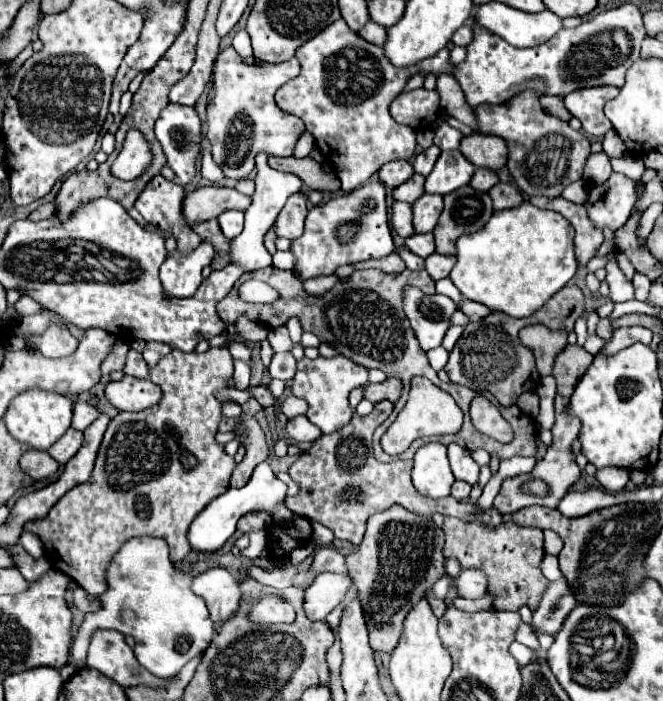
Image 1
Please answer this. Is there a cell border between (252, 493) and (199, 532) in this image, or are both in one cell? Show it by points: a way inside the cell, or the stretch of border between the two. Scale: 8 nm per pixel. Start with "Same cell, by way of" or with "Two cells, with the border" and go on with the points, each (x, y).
Same cell, by way of (225, 511)

